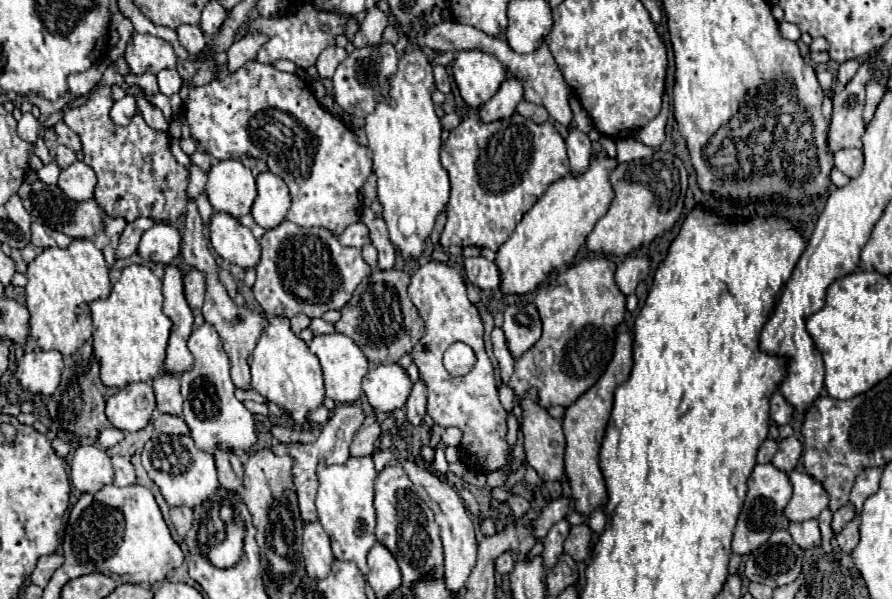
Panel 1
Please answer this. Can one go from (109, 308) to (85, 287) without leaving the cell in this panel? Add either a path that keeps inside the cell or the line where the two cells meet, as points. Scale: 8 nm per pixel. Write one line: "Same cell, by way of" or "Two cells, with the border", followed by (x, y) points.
Two cells, with the border (91, 340), (93, 332), (95, 331), (95, 327), (92, 321), (90, 305), (94, 301), (107, 299), (110, 296), (110, 293), (112, 292), (114, 281)

